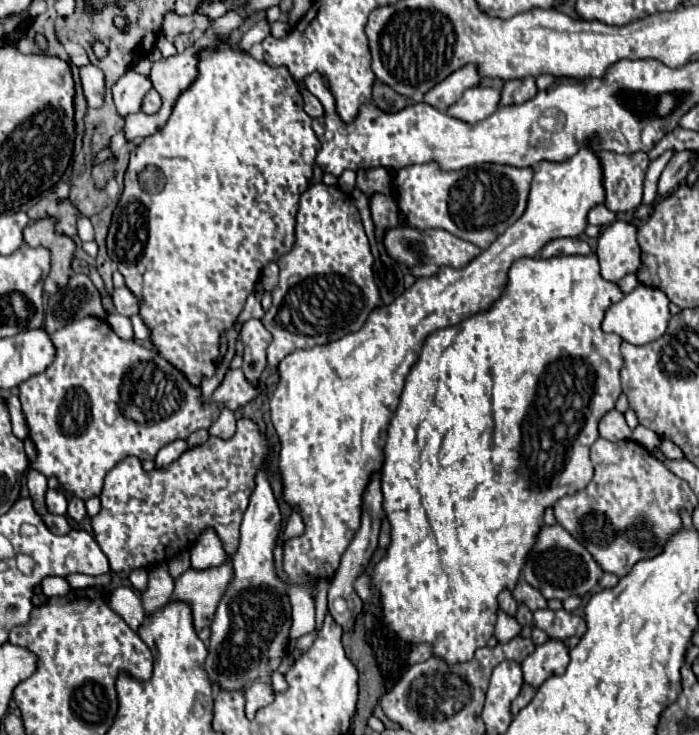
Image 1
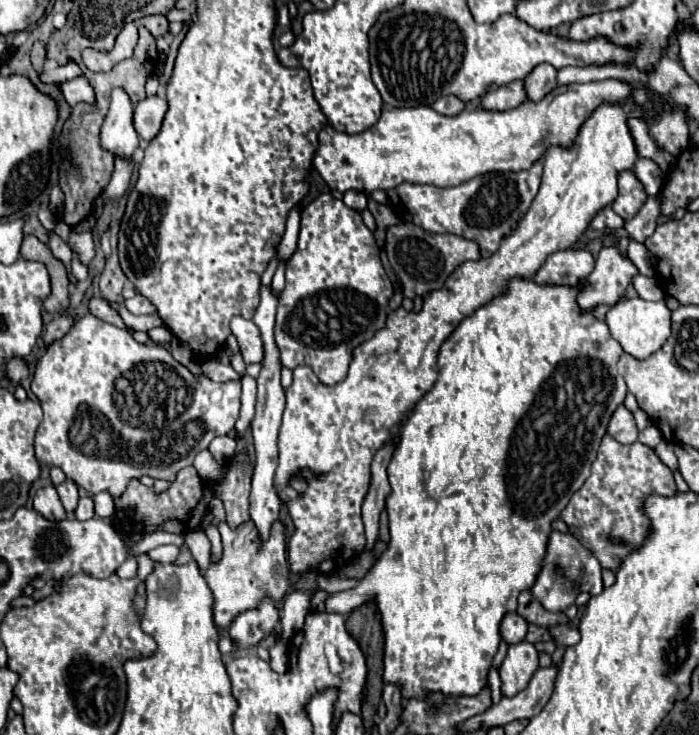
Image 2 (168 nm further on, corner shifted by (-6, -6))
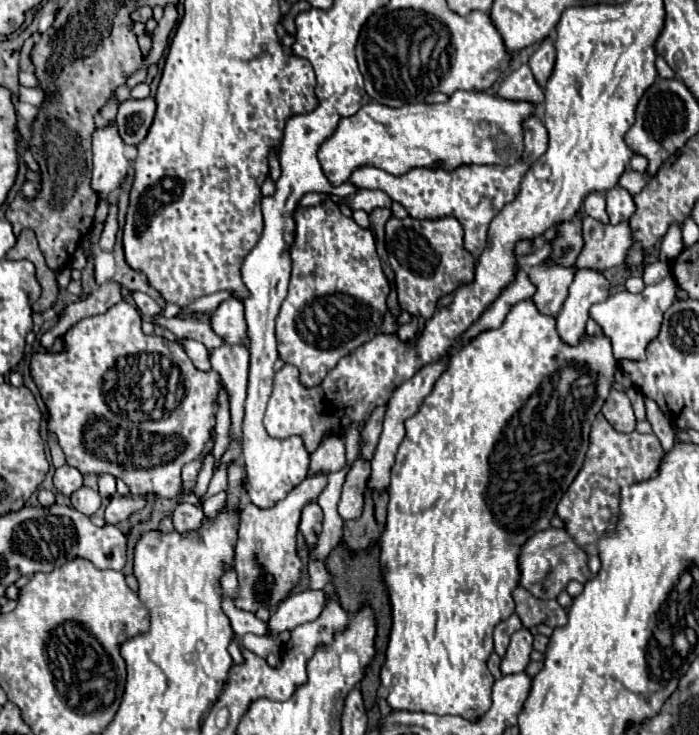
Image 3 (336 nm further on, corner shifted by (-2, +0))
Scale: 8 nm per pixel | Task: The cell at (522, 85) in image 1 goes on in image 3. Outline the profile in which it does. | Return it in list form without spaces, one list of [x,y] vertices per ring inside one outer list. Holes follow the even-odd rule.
[[[546,37],[540,47],[534,51],[534,55],[530,57],[528,65],[536,77],[536,81],[544,87],[548,77],[552,75],[552,69],[554,69],[554,59],[556,59],[556,49],[554,49],[554,41],[552,37]]]

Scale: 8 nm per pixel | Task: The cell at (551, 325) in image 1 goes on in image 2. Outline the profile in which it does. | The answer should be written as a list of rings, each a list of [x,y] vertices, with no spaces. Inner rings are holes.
[[[514,277],[506,285],[502,295],[496,295],[490,303],[482,305],[474,315],[464,319],[454,333],[442,343],[438,353],[438,379],[434,387],[418,401],[412,415],[400,433],[400,443],[388,465],[388,479],[392,493],[386,497],[386,511],[390,519],[390,543],[386,553],[376,561],[370,573],[358,583],[358,587],[334,593],[326,601],[326,611],[330,613],[350,613],[362,603],[374,599],[380,615],[382,629],[386,637],[384,655],[384,683],[400,683],[402,699],[424,697],[426,691],[442,691],[446,695],[476,695],[488,677],[490,663],[498,651],[500,621],[508,611],[516,611],[516,599],[522,591],[534,585],[540,571],[546,543],[552,531],[552,521],[560,517],[562,509],[590,477],[590,467],[596,459],[596,451],[606,433],[610,415],[622,405],[626,397],[626,383],[618,377],[616,363],[624,353],[620,343],[610,335],[604,321],[596,319],[592,311],[582,311],[578,307],[578,291],[584,291],[586,283],[578,285],[556,285],[556,283],[536,283],[532,279]]]

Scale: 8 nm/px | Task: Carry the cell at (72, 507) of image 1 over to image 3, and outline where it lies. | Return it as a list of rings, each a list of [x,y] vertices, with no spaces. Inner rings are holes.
[[[80,487],[70,495],[70,499],[72,499],[72,507],[88,517],[100,509],[100,495],[90,487]]]

